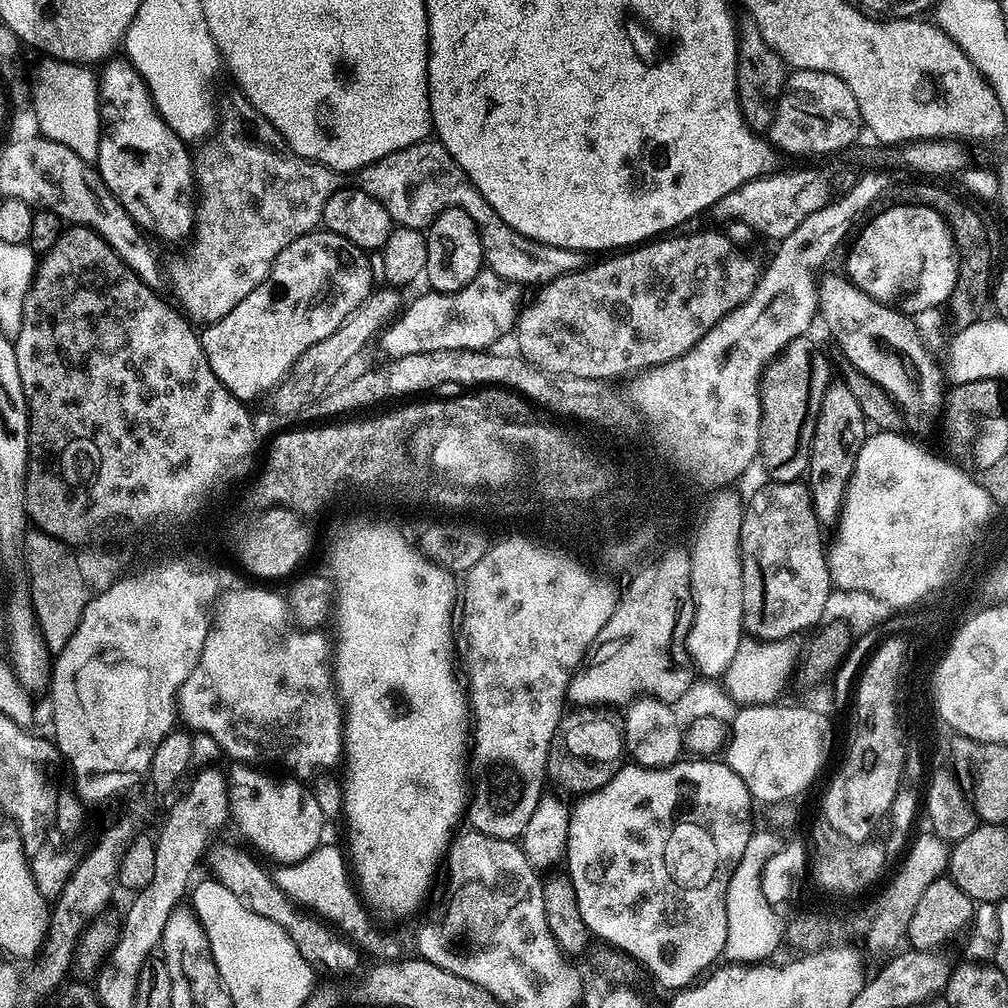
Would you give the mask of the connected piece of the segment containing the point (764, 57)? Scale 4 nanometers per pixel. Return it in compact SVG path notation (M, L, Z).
M747 14L741 17L736 33L736 93L744 121L753 132L764 134L772 125L772 113L780 99L780 93L784 91L786 65L780 55L768 45L766 38L762 38L762 30L758 30L754 18Z

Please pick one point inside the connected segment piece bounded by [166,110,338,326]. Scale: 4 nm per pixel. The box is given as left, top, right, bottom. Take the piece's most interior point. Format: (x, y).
(254, 196)

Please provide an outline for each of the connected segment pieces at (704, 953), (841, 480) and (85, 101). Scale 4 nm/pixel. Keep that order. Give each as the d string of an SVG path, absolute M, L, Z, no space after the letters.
M681 758L667 768L643 768L638 763L628 762L618 769L610 782L606 782L606 786L581 795L577 800L580 801L571 805L569 818L566 875L574 882L574 894L578 894L578 914L582 914L582 922L586 922L589 933L595 939L597 936L605 945L631 956L643 971L645 968L664 988L679 990L695 985L717 963L715 960L719 961L724 955L728 925L726 890L738 862L742 862L742 854L746 854L746 846L754 831L754 799L748 792L746 783L720 758Z
M843 382L829 383L818 410L806 473L808 492L812 496L812 505L821 525L830 526L836 522L844 500L844 491L850 482L850 474L858 462L858 454L868 435L870 424L864 419L862 409L854 395L850 394L848 385Z
M51 58L43 61L45 64L41 66L34 76L34 83L31 85L32 101L31 111L36 111L36 124L39 135L58 142L62 146L66 146L70 150L74 150L74 154L78 154L78 158L82 158L85 162L95 161L98 154L98 146L100 145L100 93L98 91L98 80L95 75L92 76L87 67L82 64L69 64L67 60L53 60Z

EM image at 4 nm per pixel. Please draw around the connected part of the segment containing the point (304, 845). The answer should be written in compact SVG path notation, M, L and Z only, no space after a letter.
M236 762L231 766L233 768L226 772L230 820L240 827L241 834L261 857L269 856L277 865L296 864L321 846L325 839L326 817L311 787L303 788L300 785L303 783L296 778L279 780L276 776L267 776L248 762Z

